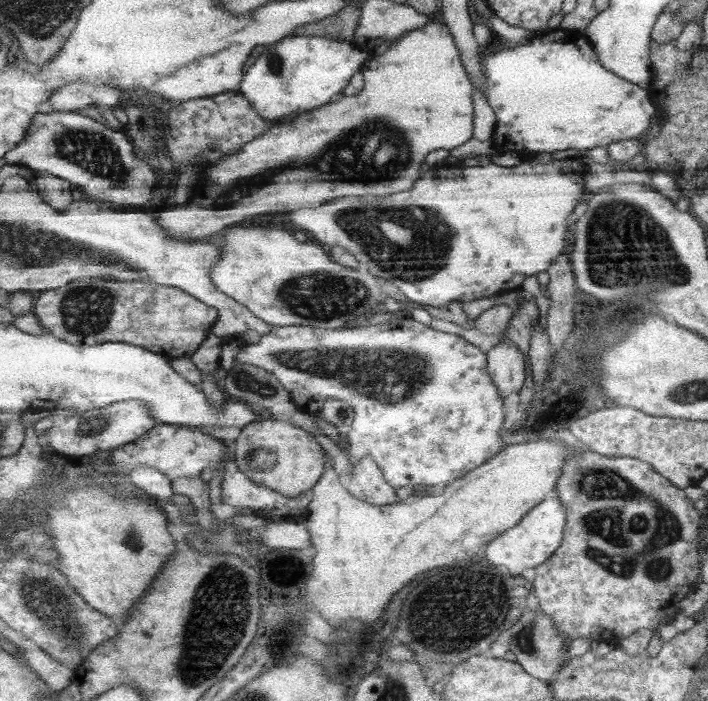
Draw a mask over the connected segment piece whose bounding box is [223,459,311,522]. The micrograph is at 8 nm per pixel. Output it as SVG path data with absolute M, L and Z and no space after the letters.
M234 459L225 464L225 475L223 476L223 502L240 508L251 508L254 514L254 522L274 520L296 520L301 521L307 518L310 498L289 497L288 495L276 492L273 488L256 484L252 477L249 477Z

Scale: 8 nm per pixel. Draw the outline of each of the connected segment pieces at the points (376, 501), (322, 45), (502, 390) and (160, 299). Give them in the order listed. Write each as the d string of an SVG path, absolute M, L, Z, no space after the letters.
M367 456L360 461L354 462L355 467L353 473L350 476L346 475L346 485L352 491L352 494L355 494L359 499L364 499L366 502L372 503L376 506L386 506L391 504L399 503L400 498L398 498L398 492L396 492L396 487L392 486L392 483L388 482L384 470L380 468L379 462L376 462L376 459L373 456Z
M290 35L276 44L267 46L265 50L268 52L262 53L254 66L247 70L241 91L247 95L252 106L263 118L274 122L330 104L336 94L344 92L350 86L350 80L363 70L364 62L370 57L370 51L362 50L355 41L340 38L332 40L320 36Z
M508 338L488 350L488 374L502 398L520 392L526 376L524 366L524 355Z
M81 278L64 288L38 294L33 310L58 338L77 345L126 342L169 359L193 356L213 334L220 311L176 286L158 282L122 282L114 278Z

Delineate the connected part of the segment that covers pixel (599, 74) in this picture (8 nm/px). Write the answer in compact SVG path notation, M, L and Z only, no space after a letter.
M550 30L534 35L527 44L514 44L510 50L486 50L483 54L487 101L495 110L498 125L492 144L497 152L516 151L552 153L568 149L580 152L596 147L636 139L650 127L650 117L656 108L648 97L647 89L624 80L604 68L595 55L593 46L582 32Z

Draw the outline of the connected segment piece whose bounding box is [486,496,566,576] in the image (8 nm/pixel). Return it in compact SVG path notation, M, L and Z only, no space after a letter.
M557 496L548 497L530 509L520 522L506 530L486 546L486 558L490 564L501 566L510 574L520 574L522 570L530 573L534 567L542 565L560 546L566 526L566 511Z

